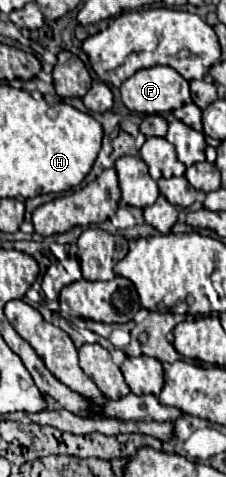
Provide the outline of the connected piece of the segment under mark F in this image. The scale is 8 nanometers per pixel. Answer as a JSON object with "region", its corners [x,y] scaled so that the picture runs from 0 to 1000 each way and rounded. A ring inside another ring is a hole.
{"region":[[[721,136],[615,145],[527,182],[527,191],[535,191],[535,216],[588,237],[730,237],[730,233],[774,233],[819,216],[845,216],[836,174],[774,145]]]}

